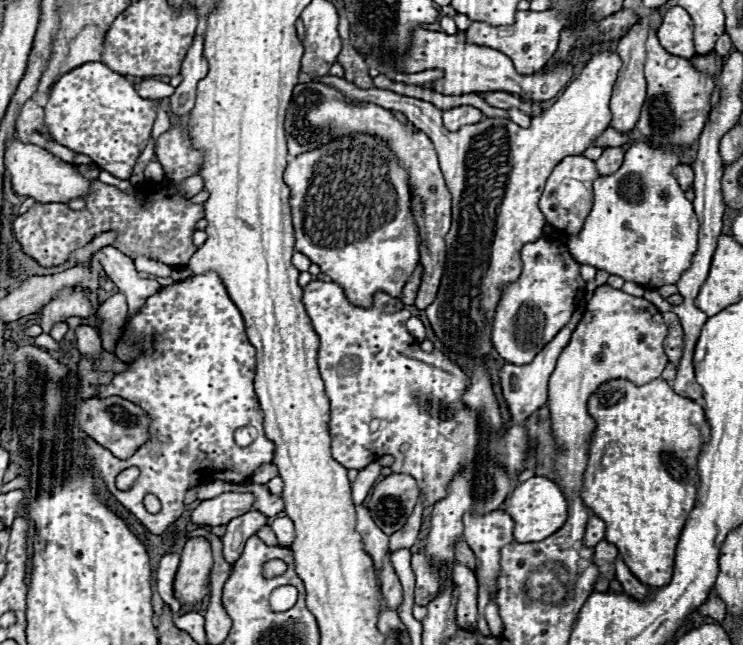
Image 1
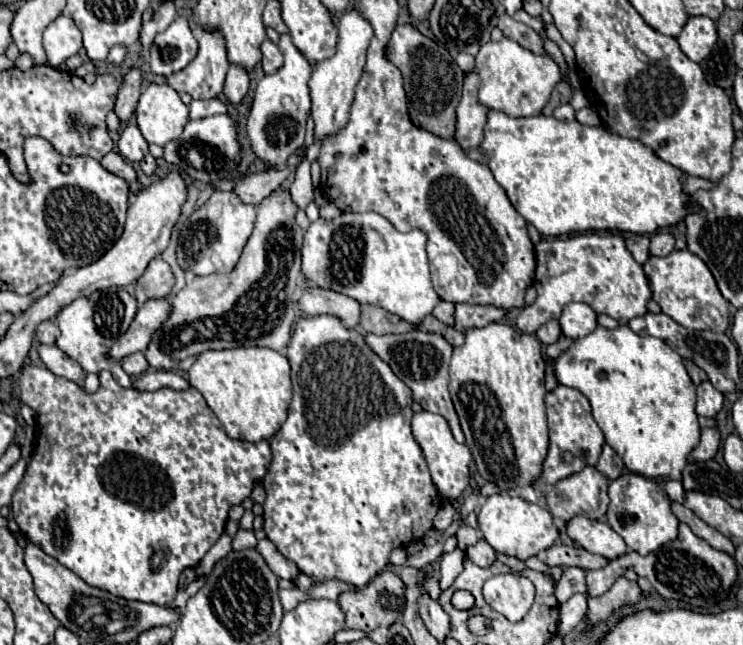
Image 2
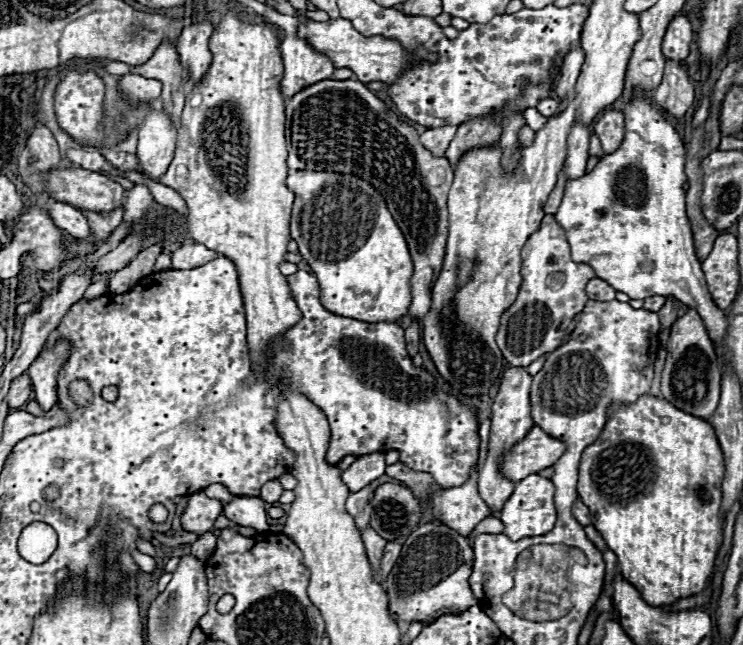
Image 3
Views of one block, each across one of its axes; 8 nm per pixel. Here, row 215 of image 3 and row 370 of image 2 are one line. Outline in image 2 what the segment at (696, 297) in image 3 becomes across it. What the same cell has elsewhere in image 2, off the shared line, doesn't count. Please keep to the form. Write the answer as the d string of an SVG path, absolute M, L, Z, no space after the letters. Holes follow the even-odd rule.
M598 326L592 334L578 338L558 360L556 378L560 384L580 390L592 406L592 416L604 432L606 444L616 450L630 472L642 474L646 478L680 480L686 466L686 458L698 444L700 426L696 420L696 388L684 368L684 360L676 350L652 336L638 336L630 326L620 326L616 330Z

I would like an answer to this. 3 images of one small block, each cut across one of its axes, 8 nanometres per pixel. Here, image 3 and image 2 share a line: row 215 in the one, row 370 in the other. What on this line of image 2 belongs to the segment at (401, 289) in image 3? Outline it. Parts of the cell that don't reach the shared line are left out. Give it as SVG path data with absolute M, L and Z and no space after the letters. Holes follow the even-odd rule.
M314 316L314 318L302 318L298 320L294 334L286 346L286 356L292 366L292 384L294 384L294 396L288 410L288 418L280 424L280 430L270 438L272 448L272 460L268 466L268 472L264 476L264 490L266 490L266 502L264 502L264 532L268 540L274 542L278 552L292 560L302 574L308 574L314 584L338 578L352 586L364 586L372 580L376 572L380 572L392 550L406 548L414 540L422 540L424 534L434 526L434 518L442 506L442 498L432 484L426 460L422 456L422 450L418 442L414 440L410 432L410 390L406 384L402 384L390 370L386 362L382 362L364 342L362 334L358 330L348 330L340 324L338 318L332 316Z

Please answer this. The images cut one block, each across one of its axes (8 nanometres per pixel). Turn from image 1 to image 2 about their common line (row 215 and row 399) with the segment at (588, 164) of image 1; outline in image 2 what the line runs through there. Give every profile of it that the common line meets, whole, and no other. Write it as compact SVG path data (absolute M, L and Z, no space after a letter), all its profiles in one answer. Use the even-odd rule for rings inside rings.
M558 384L554 390L550 390L544 398L546 402L546 420L548 420L548 432L550 432L550 450L544 462L544 472L542 478L536 482L538 488L548 488L554 486L558 480L580 472L584 466L594 466L602 444L604 444L604 434L596 420L590 414L590 402L580 394L580 390Z

